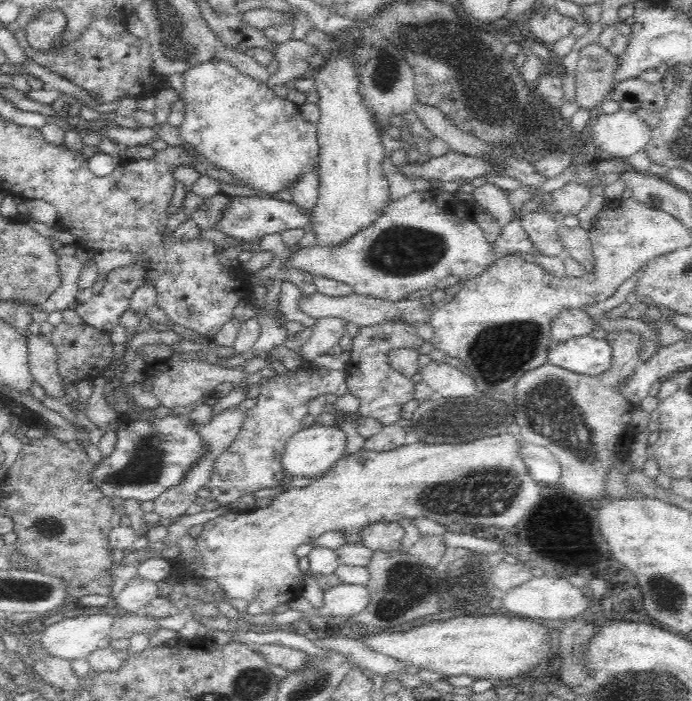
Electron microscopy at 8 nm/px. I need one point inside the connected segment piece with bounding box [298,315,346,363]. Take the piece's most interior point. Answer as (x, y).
(326, 331)

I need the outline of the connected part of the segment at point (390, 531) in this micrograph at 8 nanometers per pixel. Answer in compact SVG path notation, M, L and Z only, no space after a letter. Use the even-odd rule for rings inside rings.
M375 521L368 524L359 532L362 544L376 550L391 552L401 550L401 540L404 539L404 528L398 521Z

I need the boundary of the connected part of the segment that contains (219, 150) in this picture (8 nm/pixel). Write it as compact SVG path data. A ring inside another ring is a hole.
M210 58L196 62L182 72L182 80L184 90L180 100L185 109L183 124L179 127L182 139L244 184L275 195L289 188L291 180L298 173L317 162L318 145L314 137L314 124L302 119L294 103L276 97L266 84L241 74L228 60Z

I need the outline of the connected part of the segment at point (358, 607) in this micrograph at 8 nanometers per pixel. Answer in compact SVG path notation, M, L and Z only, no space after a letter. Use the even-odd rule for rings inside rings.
M339 583L324 591L324 610L329 618L356 616L368 606L370 592L367 586Z

